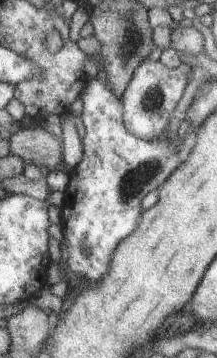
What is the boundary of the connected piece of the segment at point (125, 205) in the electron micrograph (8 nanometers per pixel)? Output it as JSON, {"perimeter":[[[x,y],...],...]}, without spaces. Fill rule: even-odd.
{"perimeter":[[[101,75],[88,80],[79,97],[84,103],[80,118],[84,123],[86,136],[83,140],[82,158],[73,169],[68,186],[63,192],[65,198],[61,206],[61,226],[64,241],[68,244],[67,263],[70,270],[84,276],[92,284],[101,281],[101,278],[108,274],[117,246],[136,230],[139,223],[138,216],[140,216],[140,204],[138,202],[142,202],[142,198],[149,192],[160,188],[186,157],[178,155],[177,139],[170,139],[167,134],[158,135],[153,140],[139,139],[132,134],[124,123],[125,110],[121,96],[119,97],[108,86]],[[82,244],[86,246],[86,250],[87,248],[90,250],[88,256],[82,252],[80,247]]]}

